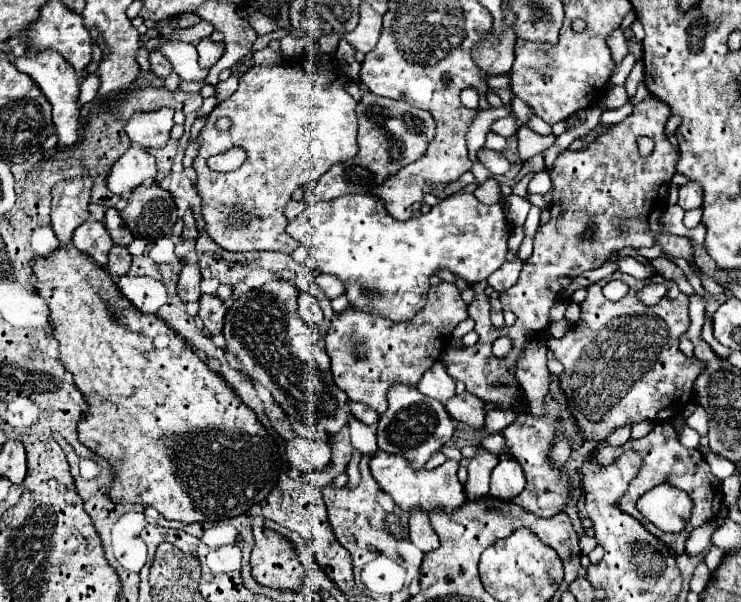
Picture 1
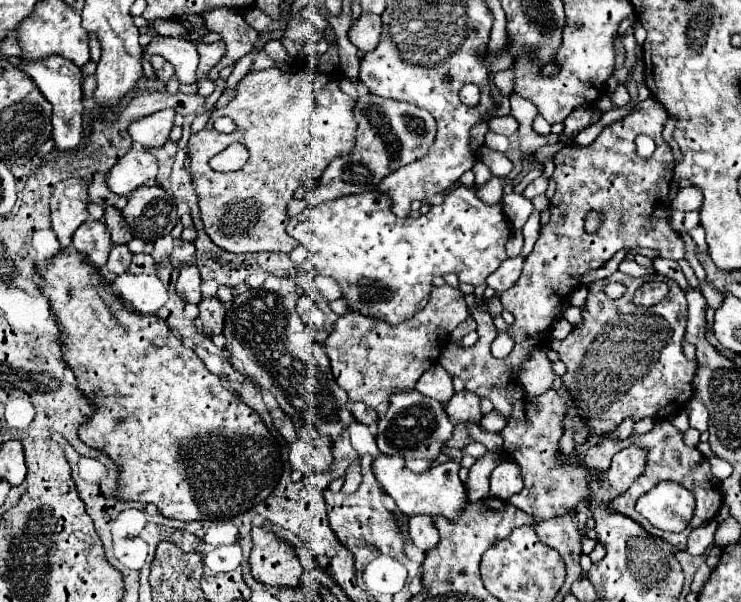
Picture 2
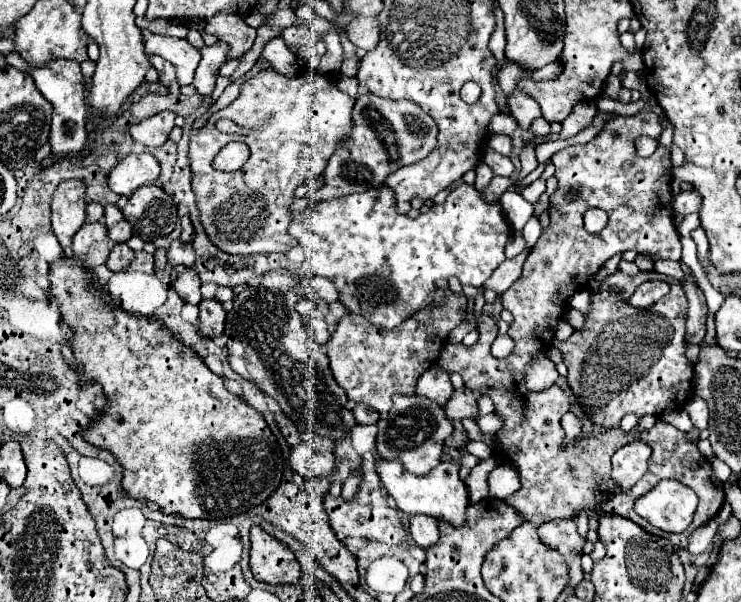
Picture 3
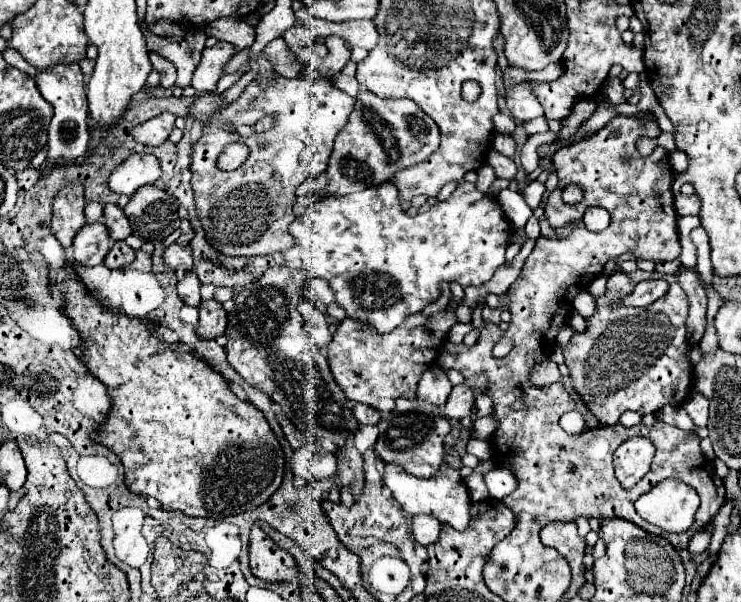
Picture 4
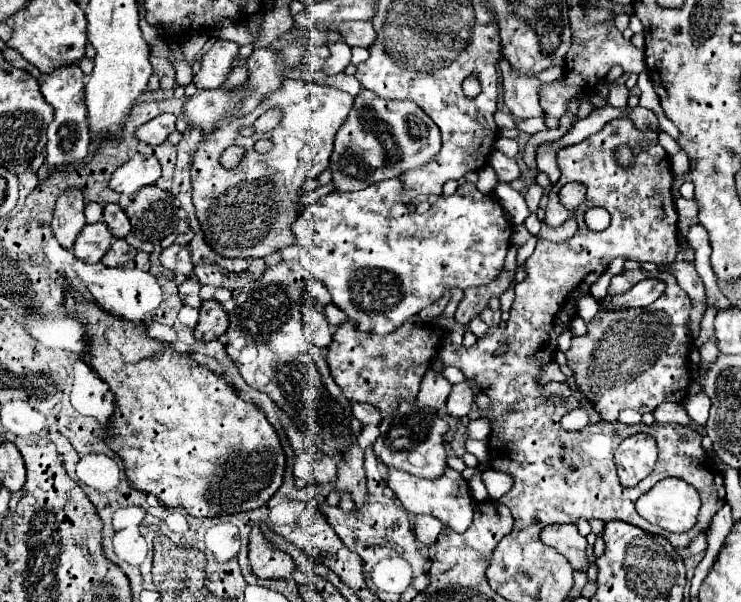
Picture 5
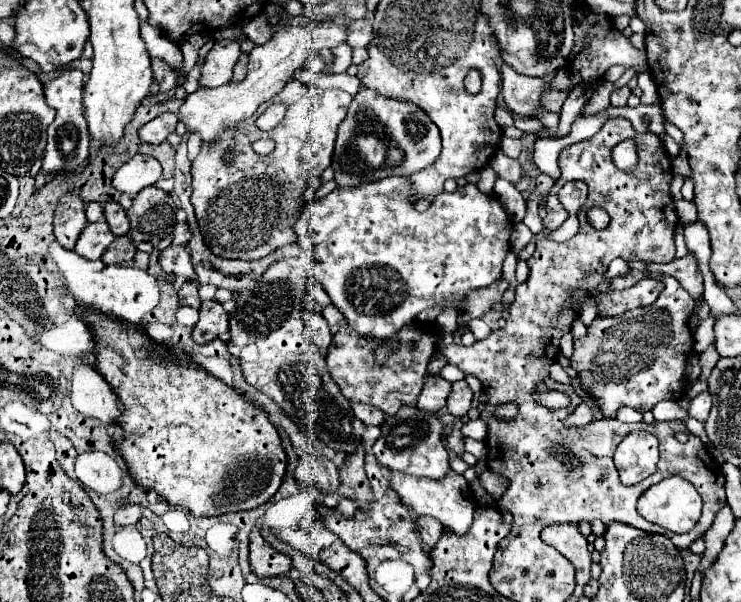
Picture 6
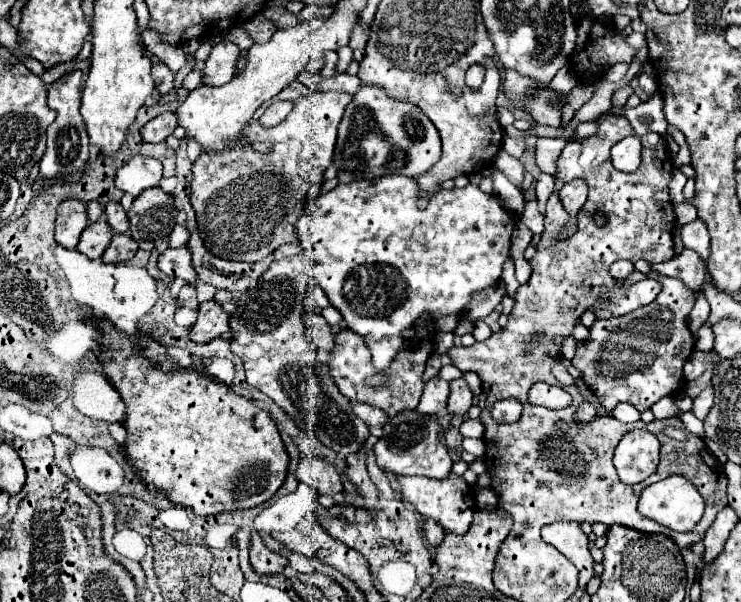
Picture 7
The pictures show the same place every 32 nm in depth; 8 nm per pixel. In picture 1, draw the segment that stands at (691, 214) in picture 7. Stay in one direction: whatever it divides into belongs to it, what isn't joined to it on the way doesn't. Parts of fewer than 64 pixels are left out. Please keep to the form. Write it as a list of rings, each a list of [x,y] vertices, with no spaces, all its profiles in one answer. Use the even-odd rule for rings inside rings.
[[[688,182],[678,192],[678,206],[682,210],[696,210],[702,206],[702,188],[696,182]]]

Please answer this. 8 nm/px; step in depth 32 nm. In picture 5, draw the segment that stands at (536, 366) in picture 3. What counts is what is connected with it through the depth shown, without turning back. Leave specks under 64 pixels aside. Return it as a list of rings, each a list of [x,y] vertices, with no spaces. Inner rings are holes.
[[[552,362],[552,364],[548,364],[548,368],[544,368],[544,372],[542,372],[542,376],[540,376],[540,384],[546,384],[546,382],[566,382],[566,376],[562,374],[562,370],[560,370],[560,366],[556,364],[556,362]]]

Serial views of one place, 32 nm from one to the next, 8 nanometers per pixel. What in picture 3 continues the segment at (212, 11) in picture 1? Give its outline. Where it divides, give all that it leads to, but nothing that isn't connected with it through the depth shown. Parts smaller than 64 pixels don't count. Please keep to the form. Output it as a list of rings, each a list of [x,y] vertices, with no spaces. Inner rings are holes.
[[[220,14],[214,16],[212,20],[206,22],[206,30],[208,34],[216,34],[218,40],[224,40],[226,44],[230,44],[230,58],[242,56],[246,54],[256,38],[256,30],[252,26],[248,26],[240,16],[236,14]]]

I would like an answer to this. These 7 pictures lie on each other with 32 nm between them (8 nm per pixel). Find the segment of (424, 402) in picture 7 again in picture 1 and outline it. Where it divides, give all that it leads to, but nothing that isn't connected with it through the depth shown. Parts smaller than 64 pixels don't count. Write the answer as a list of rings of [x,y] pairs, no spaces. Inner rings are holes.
[[[436,362],[428,372],[424,372],[424,376],[420,378],[416,388],[424,396],[436,398],[442,404],[446,404],[454,396],[454,380],[452,380],[452,376],[448,376],[446,368],[440,362]]]

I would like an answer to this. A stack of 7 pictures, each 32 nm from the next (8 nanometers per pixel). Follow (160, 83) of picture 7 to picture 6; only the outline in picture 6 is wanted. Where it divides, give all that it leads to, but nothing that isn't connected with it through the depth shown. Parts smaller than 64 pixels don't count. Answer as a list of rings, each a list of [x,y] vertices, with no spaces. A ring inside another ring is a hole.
[[[152,58],[152,72],[154,72],[154,78],[156,78],[162,94],[176,86],[176,72],[172,68],[168,68],[162,60]]]

